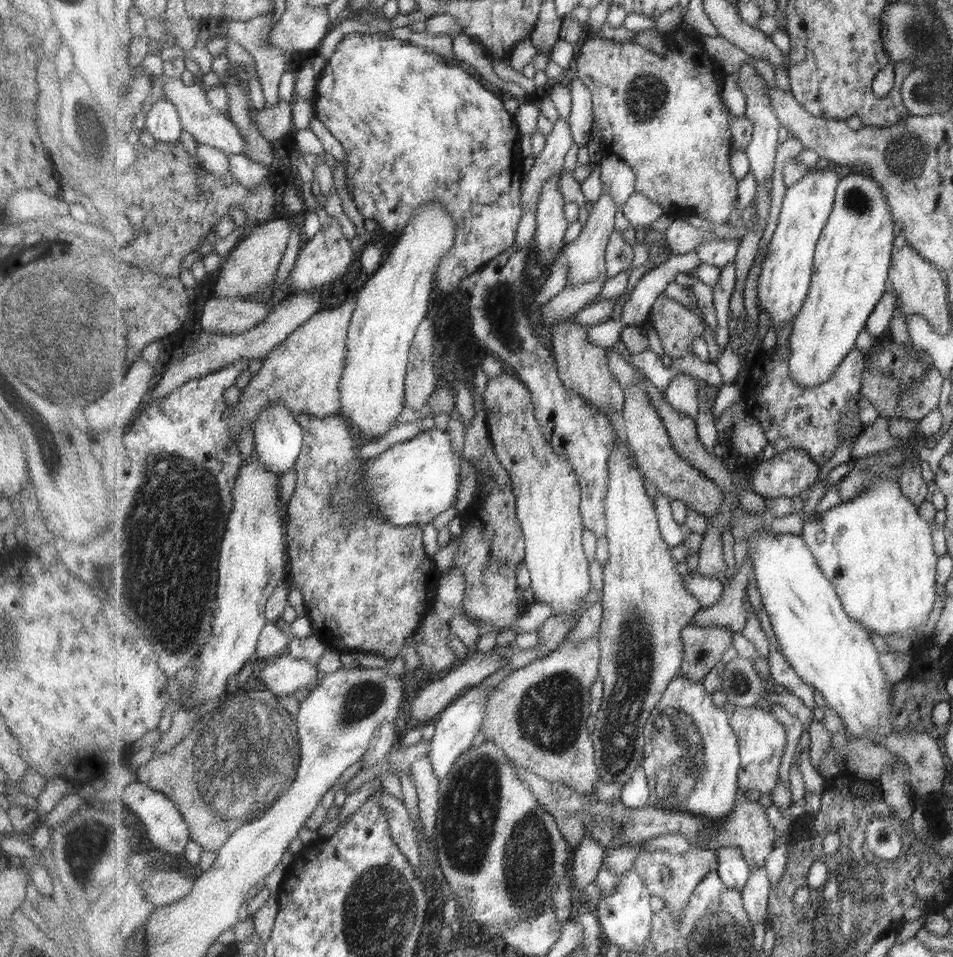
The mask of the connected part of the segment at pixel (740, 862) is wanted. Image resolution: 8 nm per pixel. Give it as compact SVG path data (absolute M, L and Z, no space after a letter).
M736 847L721 848L718 850L720 880L728 888L743 893L749 883L752 869L743 857L741 850Z

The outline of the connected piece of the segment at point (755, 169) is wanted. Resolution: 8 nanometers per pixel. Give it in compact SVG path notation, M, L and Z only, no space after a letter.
M743 64L738 73L739 87L745 91L747 95L746 116L749 117L755 126L753 139L745 152L750 160L751 172L757 178L758 186L769 186L771 188L771 180L775 174L775 160L777 160L777 146L780 146L780 130L782 127L777 113L771 104L771 94L767 92L767 84L757 74L757 70L753 64Z

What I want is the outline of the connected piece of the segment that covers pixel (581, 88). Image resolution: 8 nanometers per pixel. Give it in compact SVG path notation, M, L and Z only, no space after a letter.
M571 72L570 83L572 94L572 111L570 125L573 133L574 143L580 147L587 147L594 129L593 91L587 87L585 81Z

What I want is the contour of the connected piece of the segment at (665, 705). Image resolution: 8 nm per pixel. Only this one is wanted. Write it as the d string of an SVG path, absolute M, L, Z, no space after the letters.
M677 676L673 679L673 682L668 686L668 689L664 692L663 698L657 704L652 712L652 716L644 726L644 733L646 736L646 744L644 746L644 766L645 772L648 776L651 790L653 790L653 796L651 797L652 804L659 808L670 807L673 811L682 811L683 813L694 813L697 817L708 818L709 821L717 823L724 820L729 816L729 813L735 808L737 802L737 788L740 786L740 768L741 768L741 751L740 741L738 740L737 733L733 730L732 721L728 710L723 706L717 707L713 704L712 694L705 691L703 682L691 681L687 676Z

